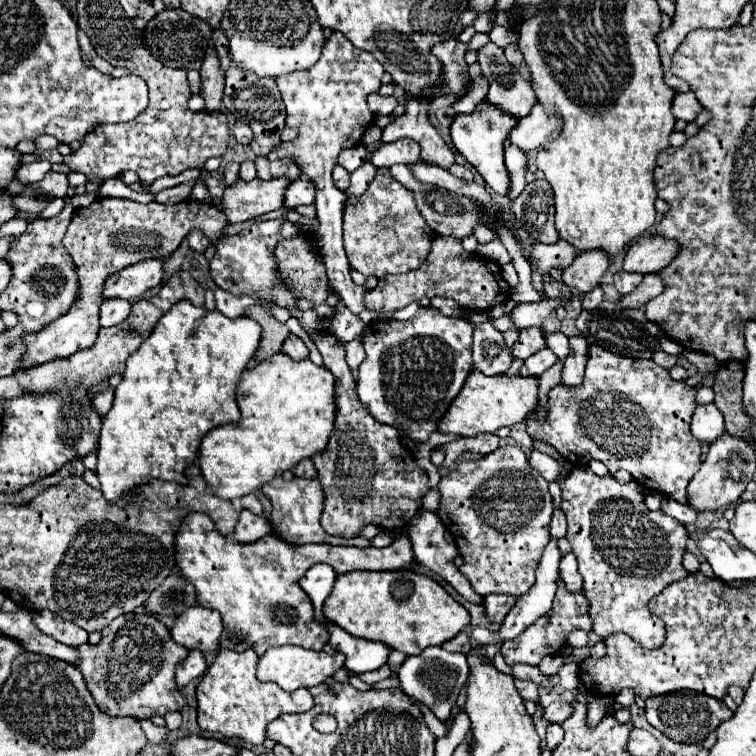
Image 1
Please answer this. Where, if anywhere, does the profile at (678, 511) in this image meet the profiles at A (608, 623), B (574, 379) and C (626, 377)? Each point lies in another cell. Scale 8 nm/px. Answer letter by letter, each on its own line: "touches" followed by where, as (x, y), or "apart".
A: touches (671, 517)
B: apart
C: touches (673, 499)

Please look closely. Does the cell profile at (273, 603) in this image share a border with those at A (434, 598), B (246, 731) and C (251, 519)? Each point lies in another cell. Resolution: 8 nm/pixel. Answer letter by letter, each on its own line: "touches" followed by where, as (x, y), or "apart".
A: touches (374, 570)
B: touches (241, 651)
C: touches (250, 542)

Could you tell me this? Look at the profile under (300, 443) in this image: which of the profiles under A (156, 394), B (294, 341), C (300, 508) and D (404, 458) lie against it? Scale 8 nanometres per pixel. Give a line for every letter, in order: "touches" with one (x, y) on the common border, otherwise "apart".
A: touches (223, 423)
B: touches (292, 357)
C: touches (270, 480)
D: touches (335, 410)

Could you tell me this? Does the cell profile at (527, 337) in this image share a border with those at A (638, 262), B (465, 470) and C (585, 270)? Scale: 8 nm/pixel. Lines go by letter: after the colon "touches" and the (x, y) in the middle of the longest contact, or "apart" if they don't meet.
A: apart
B: apart
C: apart

